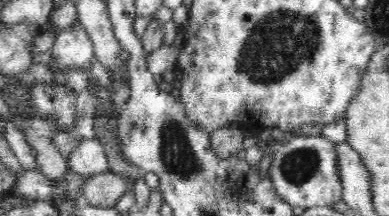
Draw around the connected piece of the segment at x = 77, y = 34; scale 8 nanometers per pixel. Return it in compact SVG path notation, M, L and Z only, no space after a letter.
M78 22L66 29L60 29L53 45L52 61L48 64L52 70L72 71L84 67L94 57L95 45L92 38L84 29L83 23Z

